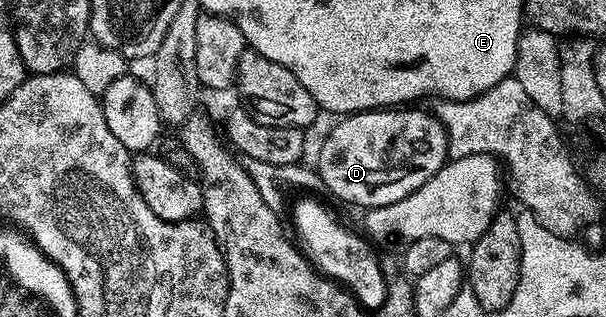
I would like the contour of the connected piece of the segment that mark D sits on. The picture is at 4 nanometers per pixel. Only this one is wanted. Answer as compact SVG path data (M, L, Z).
M376 109L342 116L319 147L317 170L328 192L362 209L409 197L448 162L447 135L430 110Z

